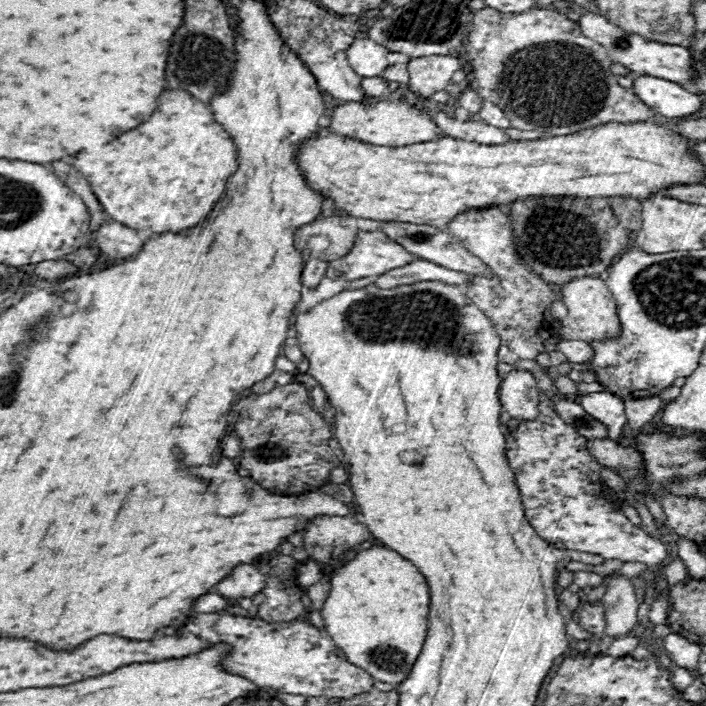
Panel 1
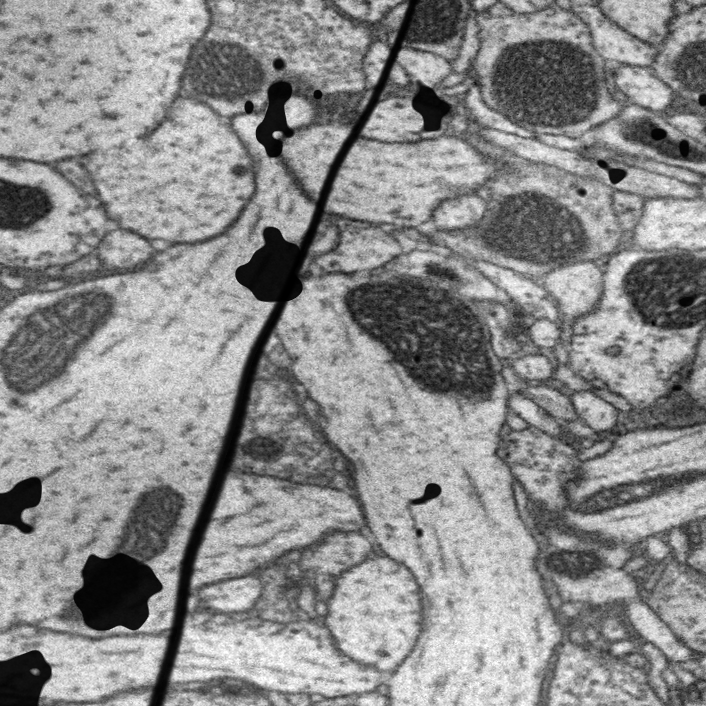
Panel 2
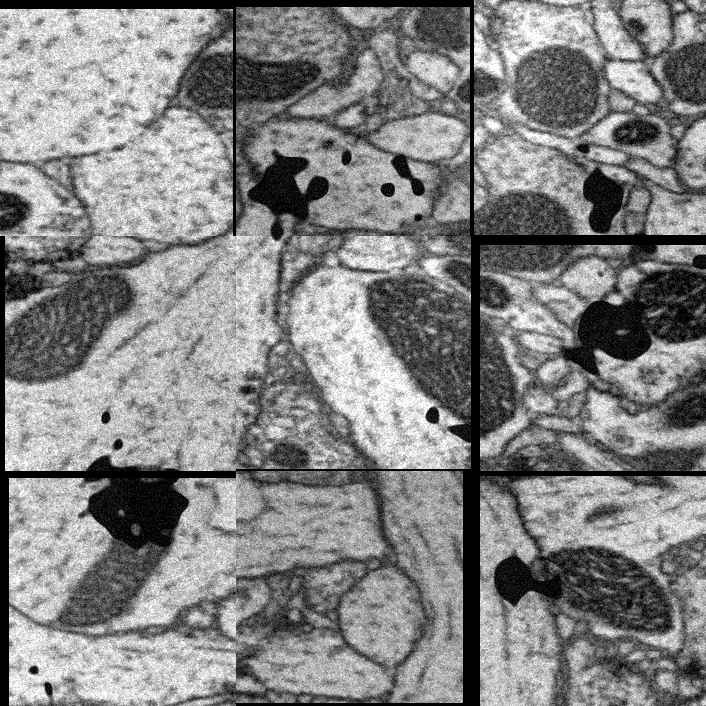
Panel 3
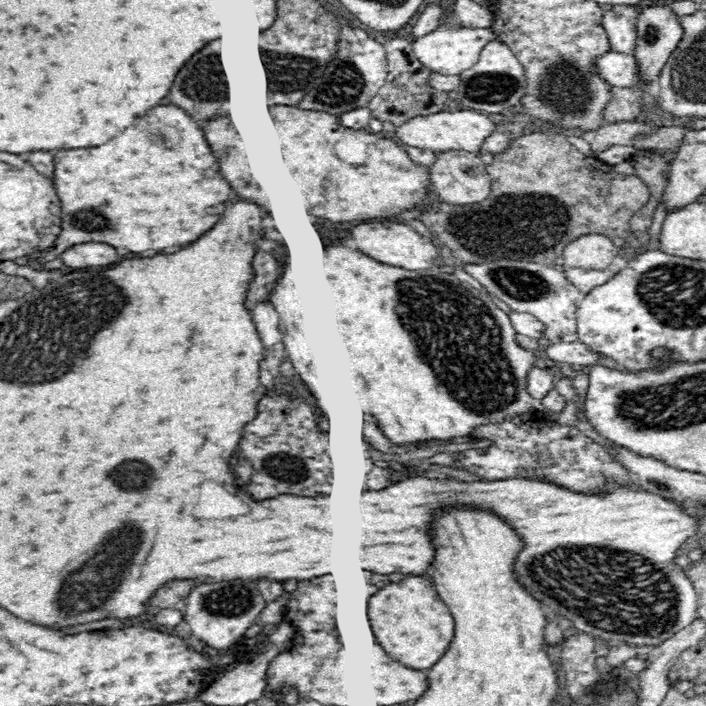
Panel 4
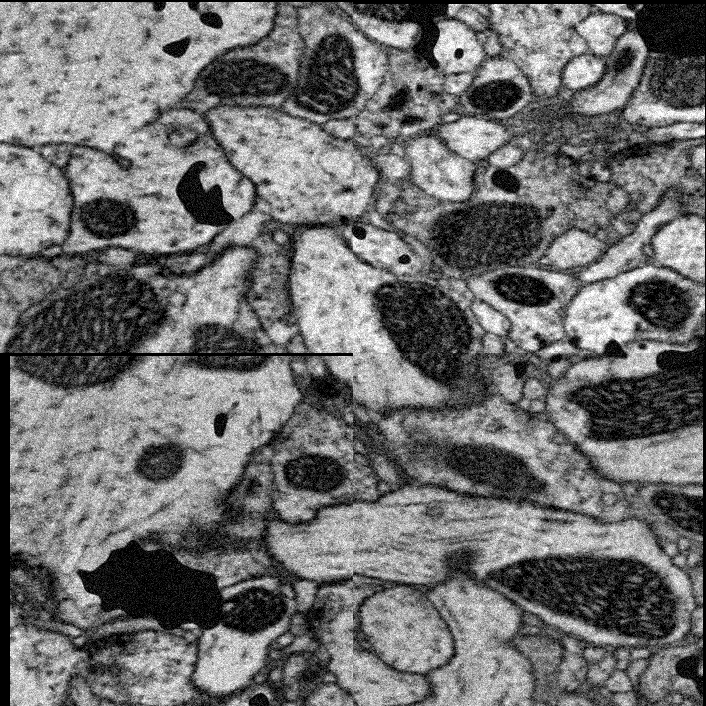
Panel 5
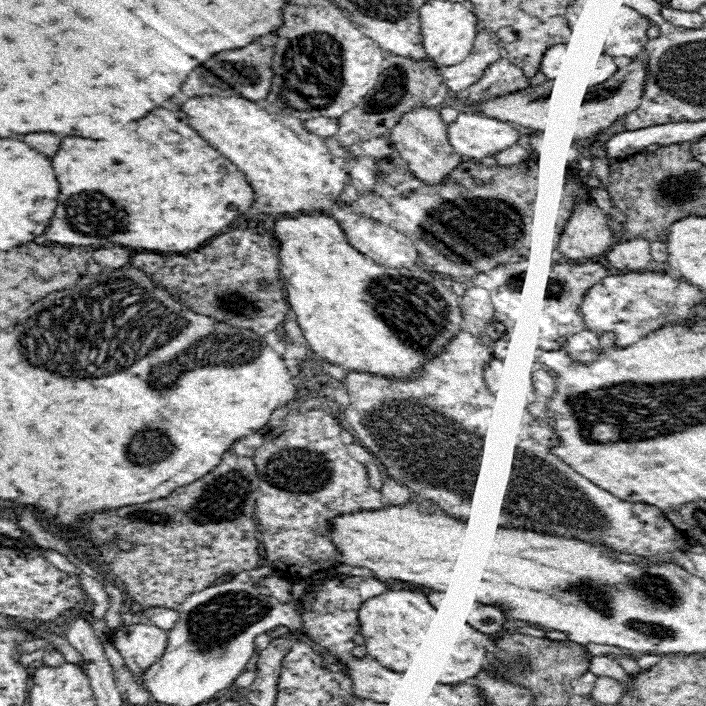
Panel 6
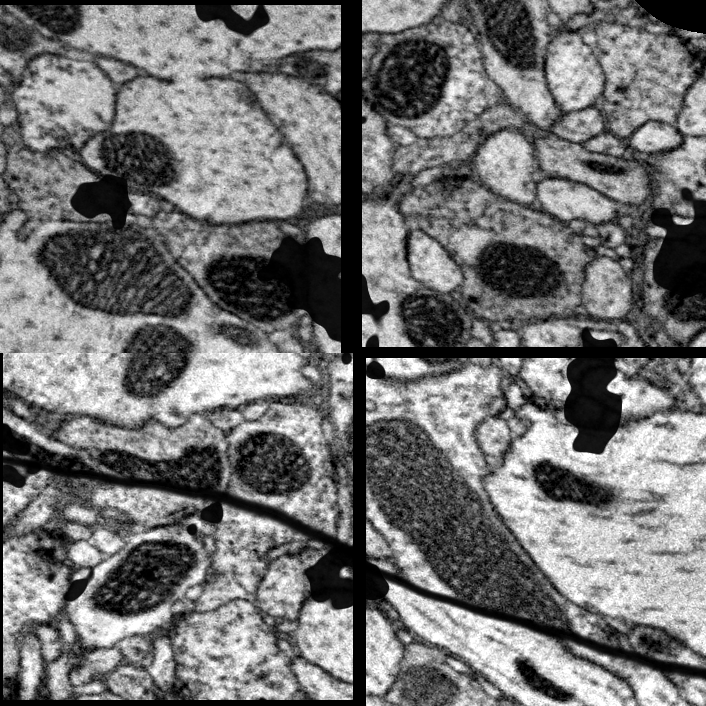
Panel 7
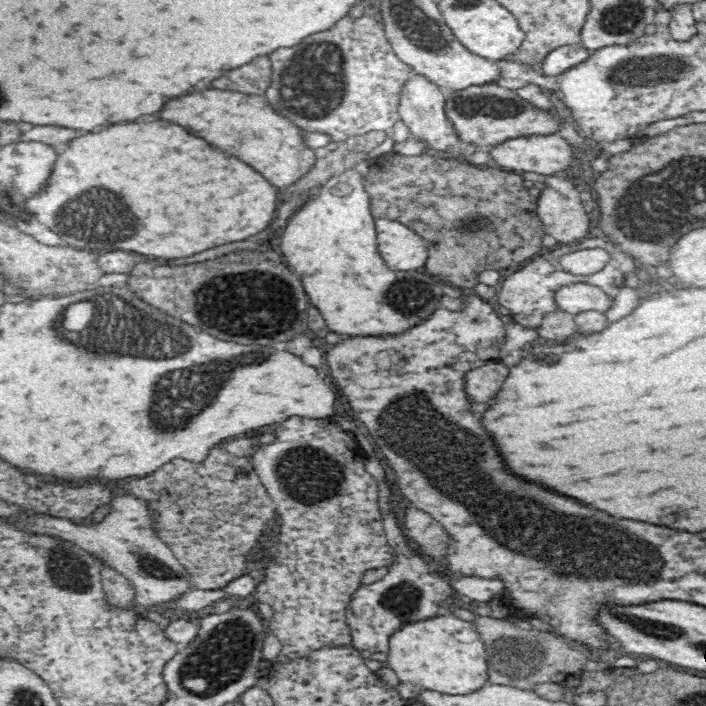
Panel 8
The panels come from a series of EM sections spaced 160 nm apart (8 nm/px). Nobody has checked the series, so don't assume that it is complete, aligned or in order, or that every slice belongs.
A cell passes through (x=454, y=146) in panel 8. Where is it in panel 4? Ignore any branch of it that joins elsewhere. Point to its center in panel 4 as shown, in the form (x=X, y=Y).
(x=460, y=177)

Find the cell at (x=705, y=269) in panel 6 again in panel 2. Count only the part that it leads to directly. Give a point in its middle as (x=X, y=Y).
(x=690, y=223)

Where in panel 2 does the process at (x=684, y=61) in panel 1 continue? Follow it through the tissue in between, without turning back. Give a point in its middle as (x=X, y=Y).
(x=617, y=47)

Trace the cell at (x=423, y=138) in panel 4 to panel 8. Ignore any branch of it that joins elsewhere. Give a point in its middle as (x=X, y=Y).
(x=548, y=154)

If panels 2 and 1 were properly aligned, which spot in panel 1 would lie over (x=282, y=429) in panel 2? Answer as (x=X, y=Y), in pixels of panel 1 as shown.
(x=298, y=435)

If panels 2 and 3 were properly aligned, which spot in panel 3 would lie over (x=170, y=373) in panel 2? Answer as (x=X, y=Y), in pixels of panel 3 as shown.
(x=159, y=367)

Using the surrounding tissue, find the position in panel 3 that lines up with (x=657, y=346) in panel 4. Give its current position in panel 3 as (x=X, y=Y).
(x=651, y=359)

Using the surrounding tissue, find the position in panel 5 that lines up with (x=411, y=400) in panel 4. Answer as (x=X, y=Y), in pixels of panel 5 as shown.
(x=392, y=403)

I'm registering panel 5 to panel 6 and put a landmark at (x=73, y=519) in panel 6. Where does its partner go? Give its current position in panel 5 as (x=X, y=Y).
(x=90, y=525)

